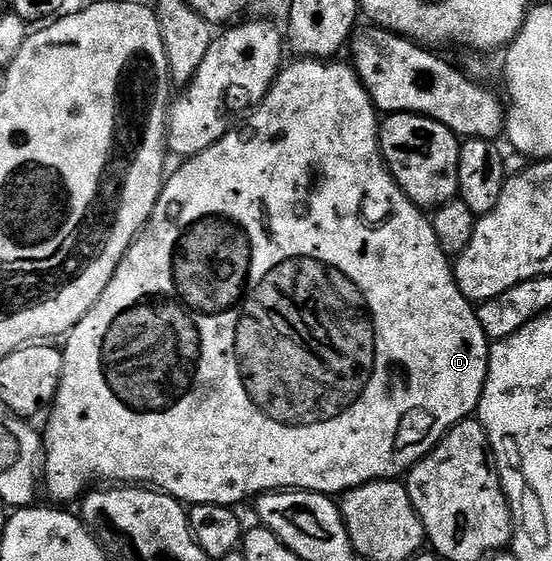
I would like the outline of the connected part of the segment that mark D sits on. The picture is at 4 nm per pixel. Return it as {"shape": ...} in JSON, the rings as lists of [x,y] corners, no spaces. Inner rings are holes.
{"shape":[[[300,57],[295,61],[297,63],[290,64],[289,62],[277,75],[268,91],[268,96],[247,116],[249,119],[245,127],[238,128],[237,126],[229,130],[228,134],[223,135],[217,143],[210,145],[210,149],[185,158],[181,162],[184,164],[173,175],[171,172],[167,176],[154,213],[149,217],[144,230],[137,235],[128,252],[122,257],[110,285],[106,285],[102,297],[98,297],[90,313],[86,313],[86,317],[82,317],[82,321],[78,321],[78,325],[68,332],[66,336],[68,344],[63,344],[62,347],[64,376],[56,394],[56,402],[52,404],[50,414],[47,416],[49,417],[48,428],[43,428],[42,431],[46,452],[42,479],[46,484],[46,491],[57,499],[55,500],[57,504],[68,505],[71,499],[79,500],[85,494],[89,486],[87,483],[91,481],[92,475],[101,475],[102,478],[112,479],[108,481],[115,481],[120,485],[147,485],[149,488],[164,492],[165,495],[173,495],[175,499],[185,505],[213,503],[223,507],[232,507],[242,502],[243,499],[250,498],[251,500],[253,497],[259,497],[270,491],[317,491],[319,495],[336,497],[341,493],[352,491],[355,487],[374,483],[377,479],[395,480],[403,476],[411,471],[424,456],[429,455],[457,423],[469,418],[479,408],[488,372],[489,337],[478,321],[476,307],[462,294],[456,283],[453,260],[442,249],[442,245],[438,245],[438,237],[432,228],[431,218],[412,203],[410,197],[406,197],[406,193],[384,163],[384,154],[380,152],[382,119],[372,104],[370,93],[364,88],[364,83],[351,62],[336,63],[340,61],[325,61],[307,57]]]}

